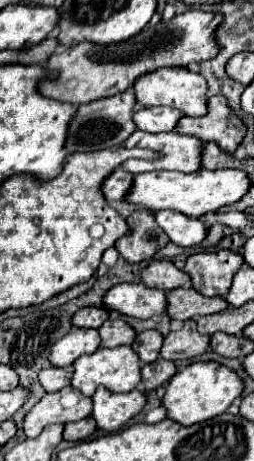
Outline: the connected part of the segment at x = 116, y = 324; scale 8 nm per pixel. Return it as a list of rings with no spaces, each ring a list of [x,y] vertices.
[[[109,318],[101,326],[99,334],[101,334],[101,348],[115,348],[121,344],[131,344],[135,338],[135,330],[119,318]]]

